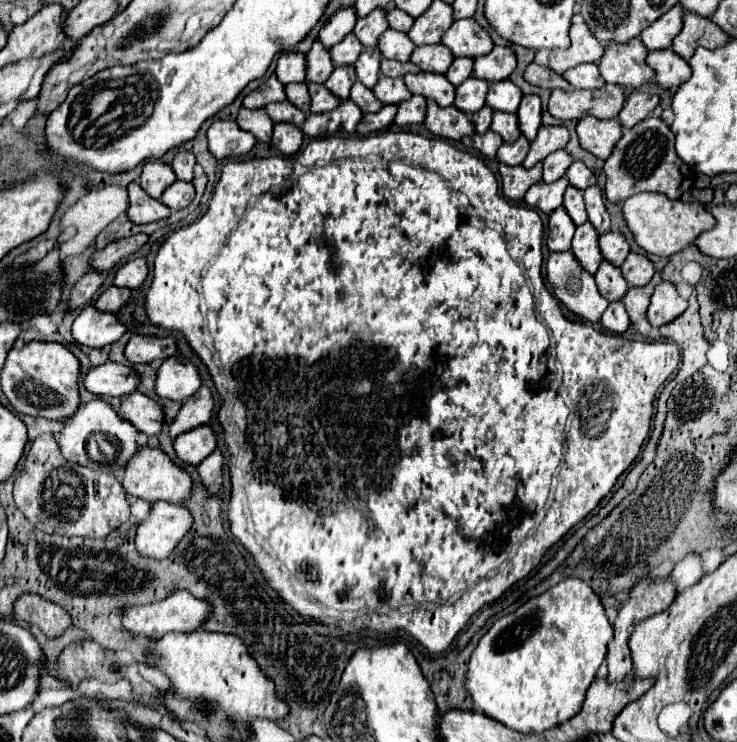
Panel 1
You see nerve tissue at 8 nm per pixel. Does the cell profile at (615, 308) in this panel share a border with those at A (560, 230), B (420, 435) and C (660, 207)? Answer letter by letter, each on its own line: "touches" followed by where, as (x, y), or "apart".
A: apart
B: touches (608, 330)
C: apart

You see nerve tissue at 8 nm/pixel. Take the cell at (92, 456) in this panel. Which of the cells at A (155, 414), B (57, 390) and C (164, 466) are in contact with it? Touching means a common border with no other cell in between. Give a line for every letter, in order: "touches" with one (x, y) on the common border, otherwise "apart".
A: touches (129, 420)
B: touches (75, 411)
C: touches (128, 462)

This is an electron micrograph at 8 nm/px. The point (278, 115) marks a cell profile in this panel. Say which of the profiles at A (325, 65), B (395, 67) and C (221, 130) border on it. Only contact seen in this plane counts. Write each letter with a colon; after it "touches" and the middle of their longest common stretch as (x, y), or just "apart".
A: apart
B: apart
C: apart

